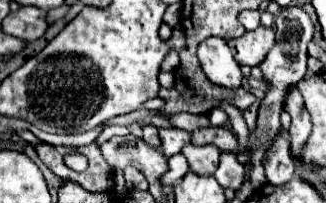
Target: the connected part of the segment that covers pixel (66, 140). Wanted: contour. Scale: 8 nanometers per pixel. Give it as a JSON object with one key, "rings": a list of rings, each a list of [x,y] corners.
{"rings":[[[105,121],[94,129],[89,130],[85,133],[71,133],[66,135],[56,135],[44,132],[38,129],[36,126],[31,125],[30,131],[33,132],[40,140],[45,143],[50,143],[56,146],[64,145],[71,147],[79,147],[88,145],[96,140],[96,138],[101,134],[103,128],[109,123],[109,121]]]}

